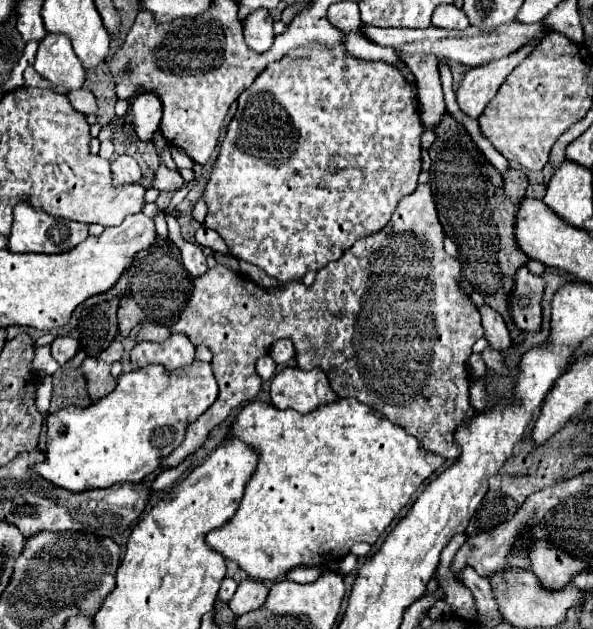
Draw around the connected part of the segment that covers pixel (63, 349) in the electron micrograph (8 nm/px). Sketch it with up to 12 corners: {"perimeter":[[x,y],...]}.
{"perimeter":[[56,337],[52,357],[64,365],[78,351],[74,337]]}

